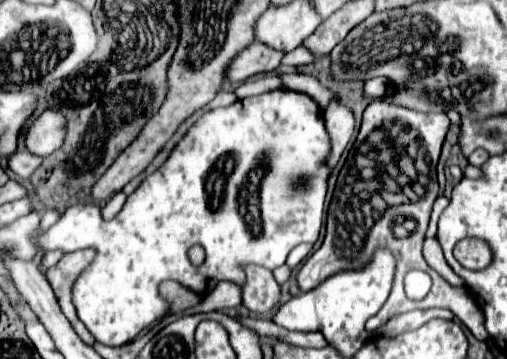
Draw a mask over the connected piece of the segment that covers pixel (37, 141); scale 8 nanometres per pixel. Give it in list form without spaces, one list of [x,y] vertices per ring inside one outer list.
[[[47,110],[27,128],[25,146],[31,154],[45,158],[55,150],[59,150],[59,146],[63,146],[65,134],[67,134],[67,118],[63,118],[63,114],[59,114],[57,110]]]

